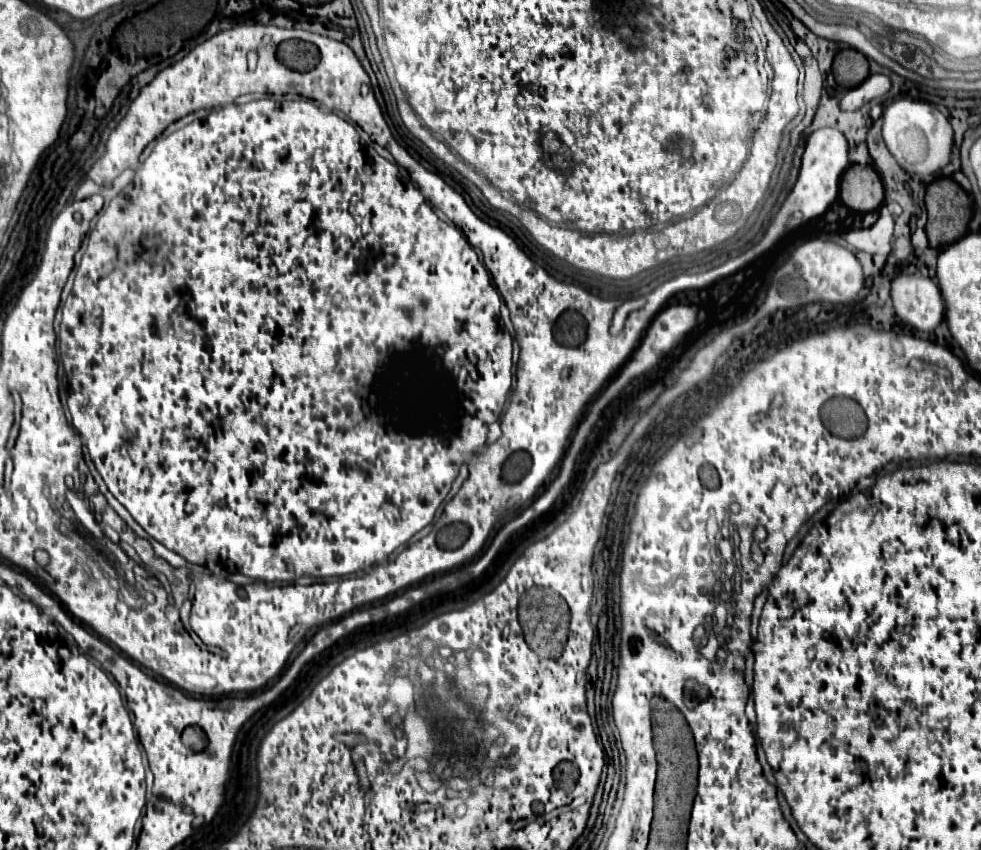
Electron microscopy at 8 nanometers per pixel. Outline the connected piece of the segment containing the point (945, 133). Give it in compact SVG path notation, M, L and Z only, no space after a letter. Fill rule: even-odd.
M902 96L889 102L879 119L882 121L881 134L884 137L884 143L888 145L890 153L894 155L894 159L900 163L904 171L918 173L918 175L934 175L932 171L948 165L950 149L954 145L954 133L948 119L934 104ZM896 147L902 151L896 153Z

